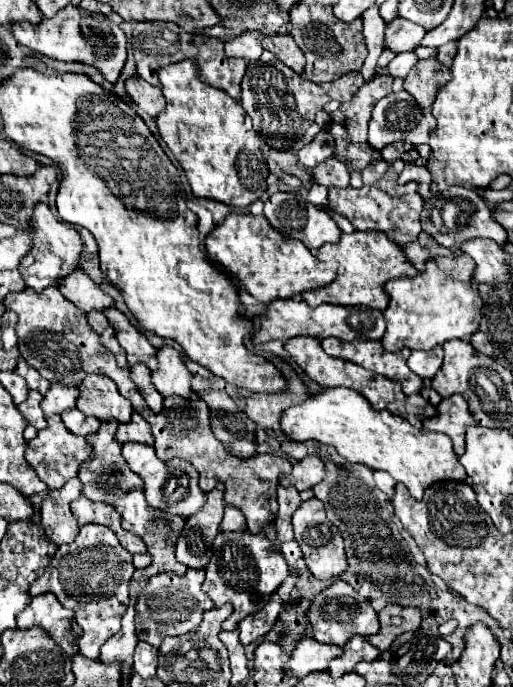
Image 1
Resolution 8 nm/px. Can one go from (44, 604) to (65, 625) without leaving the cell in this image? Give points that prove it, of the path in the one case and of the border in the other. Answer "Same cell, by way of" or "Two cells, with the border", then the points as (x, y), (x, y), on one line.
Same cell, by way of (53, 621)

